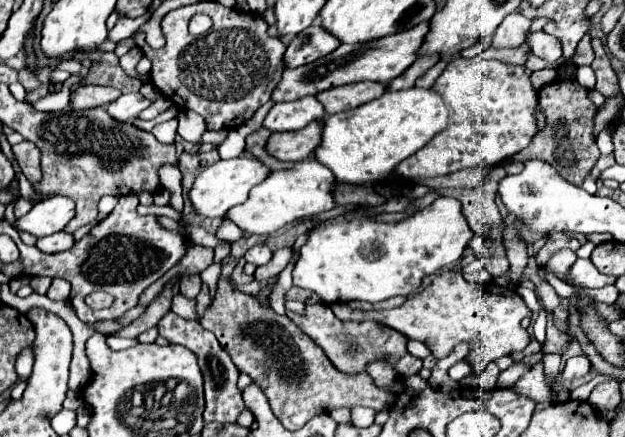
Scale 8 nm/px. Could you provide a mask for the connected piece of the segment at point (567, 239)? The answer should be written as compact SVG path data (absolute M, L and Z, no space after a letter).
M549 233L547 235L547 243L543 245L543 249L537 253L537 261L547 261L555 251L559 251L559 249L563 249L563 247L567 247L567 249L571 249L571 251L577 251L579 247L581 247L581 243L575 239L575 237L571 237L571 235L565 235L565 233Z

